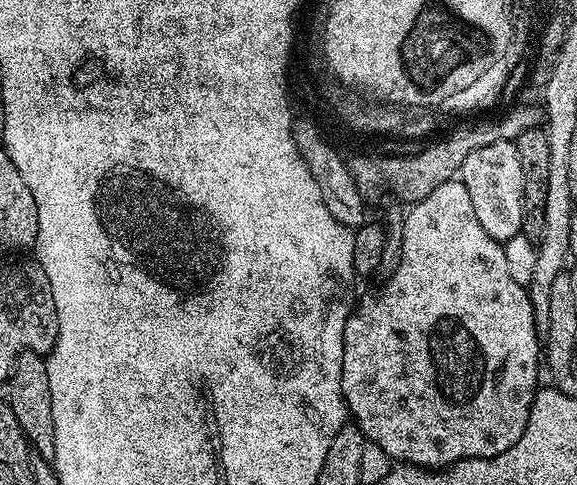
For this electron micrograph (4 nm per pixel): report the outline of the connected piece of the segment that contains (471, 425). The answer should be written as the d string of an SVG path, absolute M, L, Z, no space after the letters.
M460 178L448 179L435 193L423 197L423 201L412 204L408 208L403 222L403 241L401 254L392 264L393 272L389 280L381 287L378 295L365 295L361 304L352 308L347 325L343 329L343 397L352 422L356 423L365 434L368 442L379 445L390 460L401 465L424 467L426 469L444 469L464 459L490 459L499 453L507 453L519 437L523 437L529 414L533 408L533 396L538 390L537 362L543 359L543 343L539 338L538 316L529 300L526 288L519 285L511 277L507 269L507 257L504 246L498 240L492 239L479 225L479 217L475 217L475 208L471 206L471 193L461 183Z

